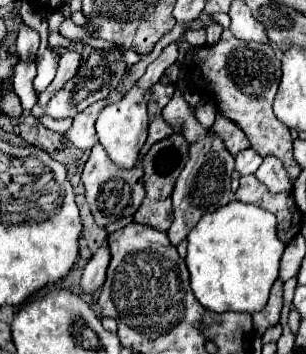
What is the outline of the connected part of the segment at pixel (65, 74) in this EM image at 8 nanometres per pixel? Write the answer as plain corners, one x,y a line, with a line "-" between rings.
65,51
65,53
61,55
59,69
57,69
57,75
55,75
53,83
51,83
43,93
39,93
39,101
37,101
37,103
39,103
43,109
47,107
47,101
77,73
79,65
81,65
81,55
79,55
79,53
75,53
75,51

